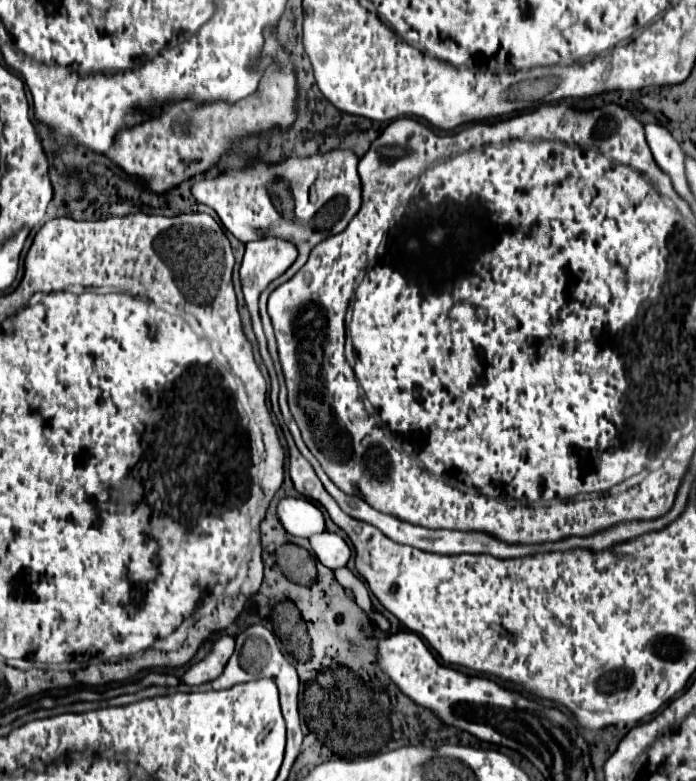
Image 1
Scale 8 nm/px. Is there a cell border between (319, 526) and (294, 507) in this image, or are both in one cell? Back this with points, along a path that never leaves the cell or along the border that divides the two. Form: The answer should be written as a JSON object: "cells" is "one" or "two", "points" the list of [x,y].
{"cells":"one","points":[[307,519]]}

